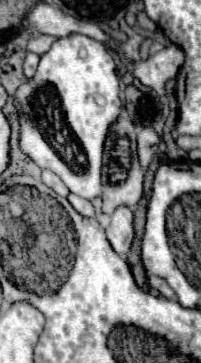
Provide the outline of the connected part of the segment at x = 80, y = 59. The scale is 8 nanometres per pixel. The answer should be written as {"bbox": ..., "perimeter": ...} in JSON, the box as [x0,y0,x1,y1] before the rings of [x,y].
{"bbox":[16,34,122,200],"perimeter":[[[72,34],[58,38],[52,48],[40,58],[38,70],[32,80],[22,84],[16,92],[16,108],[20,114],[20,148],[26,152],[40,168],[56,172],[62,182],[70,188],[72,194],[86,200],[94,200],[102,194],[100,166],[102,166],[102,148],[110,124],[122,114],[116,62],[104,44],[82,36]]]}

